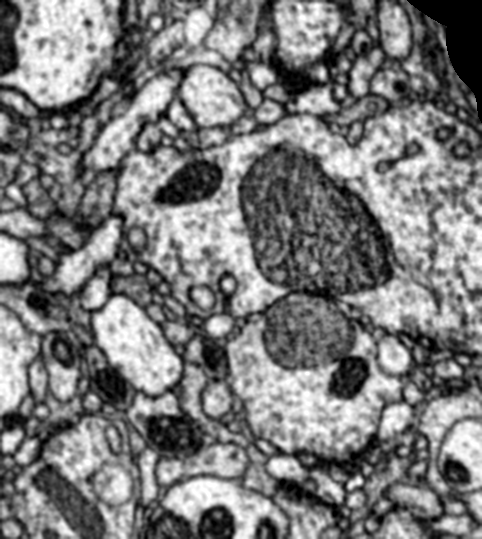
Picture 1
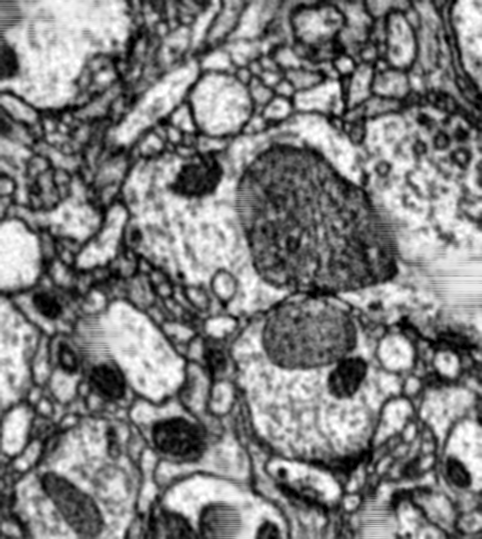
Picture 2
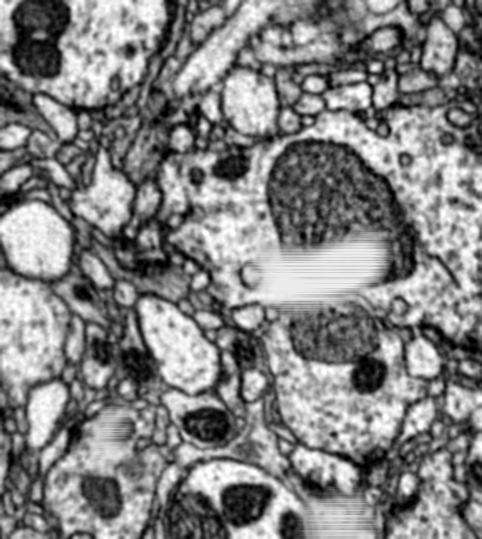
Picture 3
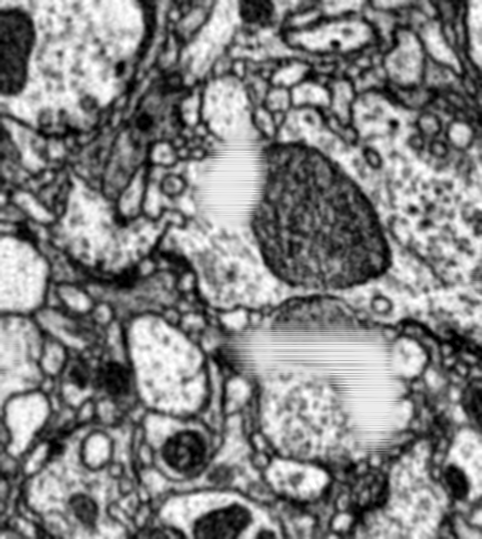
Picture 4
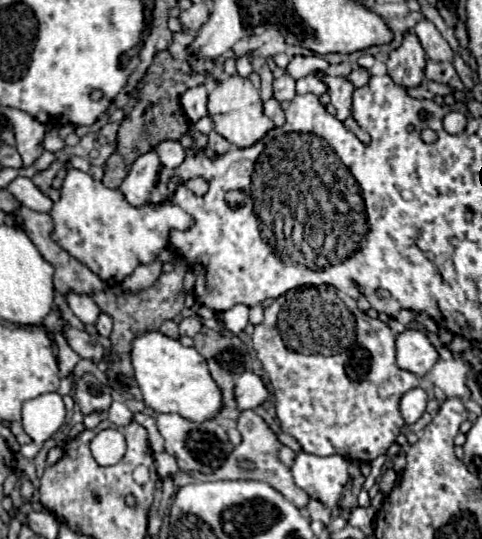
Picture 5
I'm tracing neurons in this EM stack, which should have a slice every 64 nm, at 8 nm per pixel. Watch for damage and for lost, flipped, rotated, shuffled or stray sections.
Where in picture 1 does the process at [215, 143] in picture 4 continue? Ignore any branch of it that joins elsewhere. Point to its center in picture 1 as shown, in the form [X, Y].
[217, 136]

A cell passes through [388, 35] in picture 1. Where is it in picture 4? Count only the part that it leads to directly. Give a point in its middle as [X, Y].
[405, 62]

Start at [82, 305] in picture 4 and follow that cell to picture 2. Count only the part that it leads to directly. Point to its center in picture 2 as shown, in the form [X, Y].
[61, 275]

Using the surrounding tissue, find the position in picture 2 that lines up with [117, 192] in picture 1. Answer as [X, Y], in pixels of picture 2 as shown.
[118, 190]

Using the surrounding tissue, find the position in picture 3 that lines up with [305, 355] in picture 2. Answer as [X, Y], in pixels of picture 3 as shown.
[328, 351]

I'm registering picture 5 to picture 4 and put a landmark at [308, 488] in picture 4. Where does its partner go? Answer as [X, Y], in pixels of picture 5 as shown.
[333, 484]

